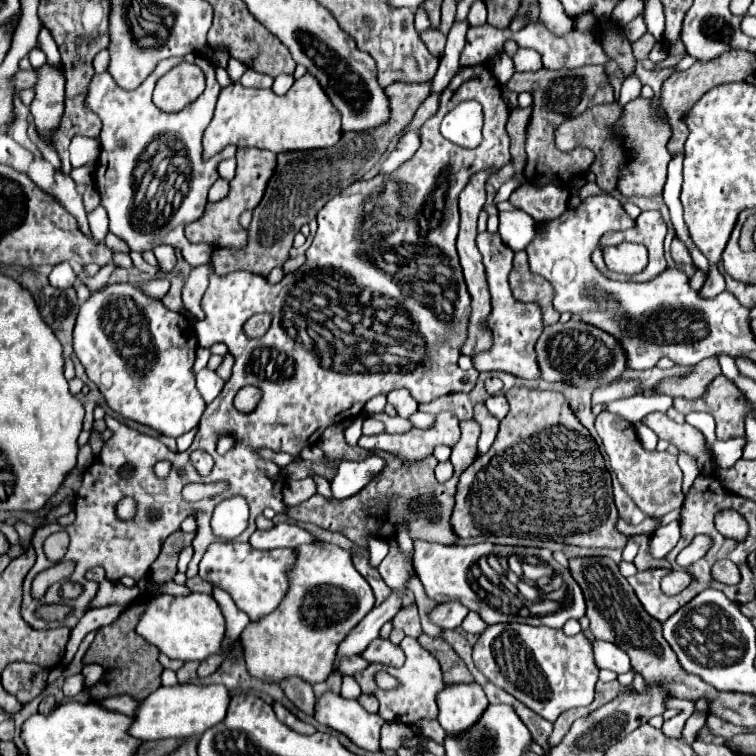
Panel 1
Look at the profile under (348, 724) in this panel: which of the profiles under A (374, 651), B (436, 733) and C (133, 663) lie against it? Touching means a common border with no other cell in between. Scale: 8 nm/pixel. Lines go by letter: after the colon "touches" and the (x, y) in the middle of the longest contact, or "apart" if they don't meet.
A: apart
B: apart
C: apart

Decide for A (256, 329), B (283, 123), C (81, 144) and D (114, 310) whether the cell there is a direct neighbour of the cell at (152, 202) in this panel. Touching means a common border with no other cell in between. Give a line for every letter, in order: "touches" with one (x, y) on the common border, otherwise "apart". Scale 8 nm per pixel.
A: apart
B: touches (205, 130)
C: touches (99, 150)
D: apart

